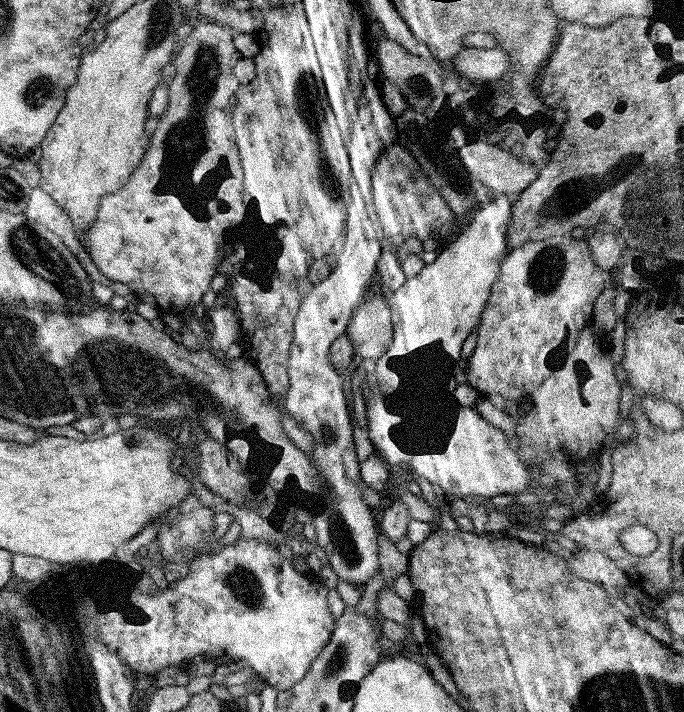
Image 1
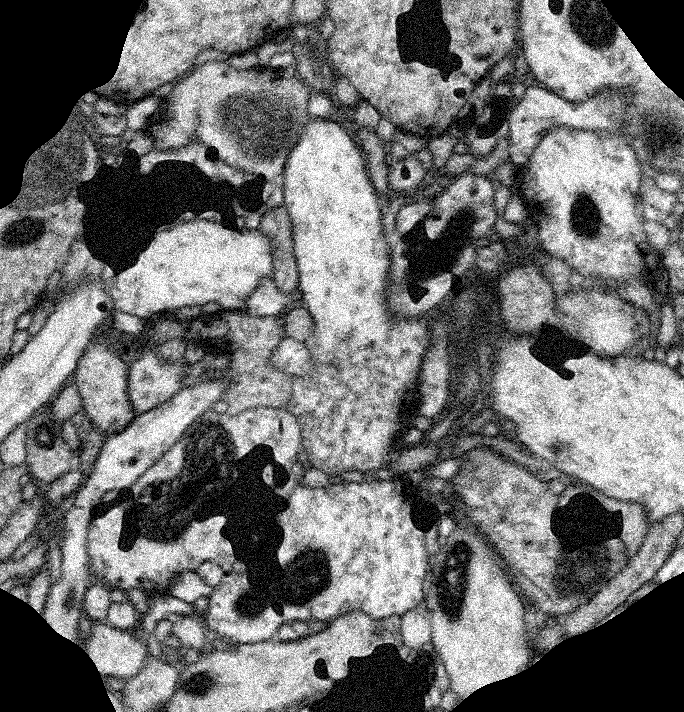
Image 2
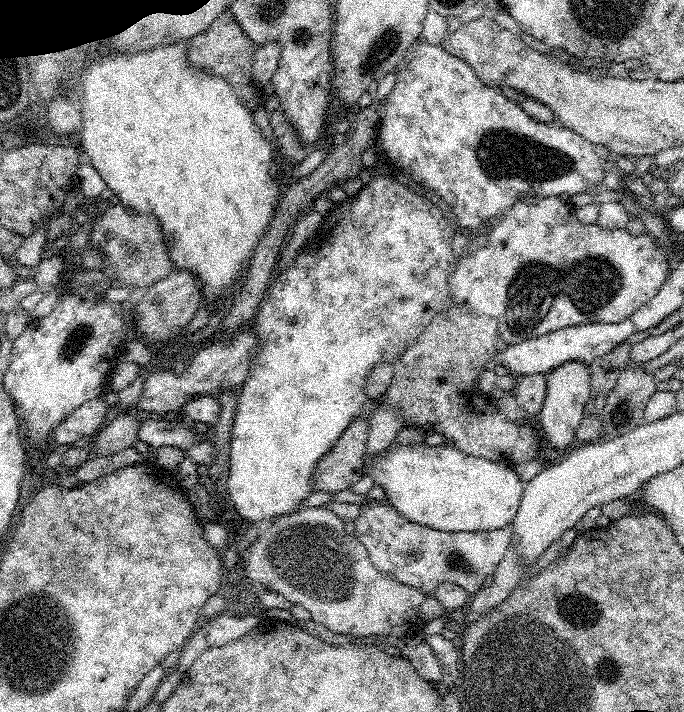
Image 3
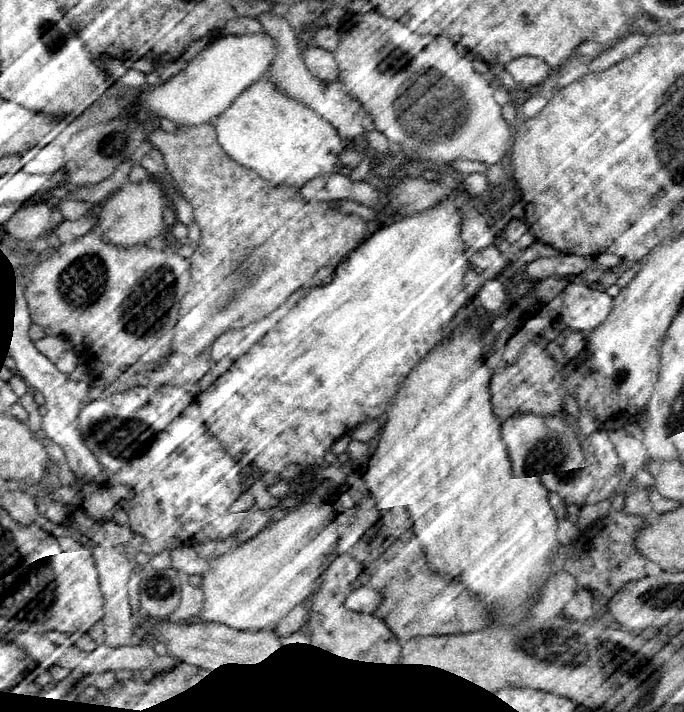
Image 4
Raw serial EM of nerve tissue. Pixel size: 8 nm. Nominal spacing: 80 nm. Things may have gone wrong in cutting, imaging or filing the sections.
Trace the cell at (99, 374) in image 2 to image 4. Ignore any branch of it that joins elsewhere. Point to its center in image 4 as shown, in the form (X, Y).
(133, 215)

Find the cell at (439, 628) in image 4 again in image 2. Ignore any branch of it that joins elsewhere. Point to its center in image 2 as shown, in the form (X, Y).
(627, 519)

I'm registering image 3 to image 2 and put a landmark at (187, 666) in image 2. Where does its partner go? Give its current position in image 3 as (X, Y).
(654, 153)

